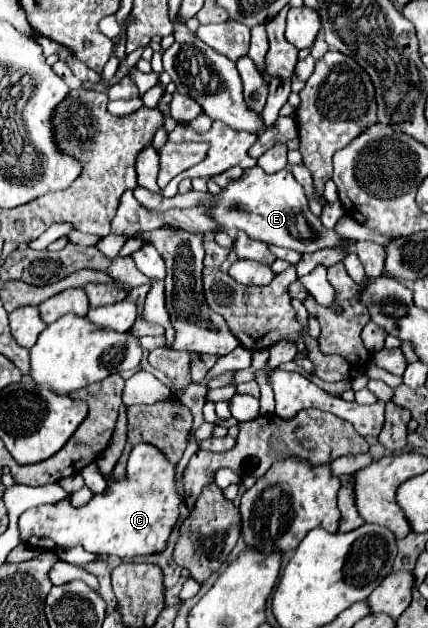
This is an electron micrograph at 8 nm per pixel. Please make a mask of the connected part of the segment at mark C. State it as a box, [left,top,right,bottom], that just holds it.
[18,444,184,558]

